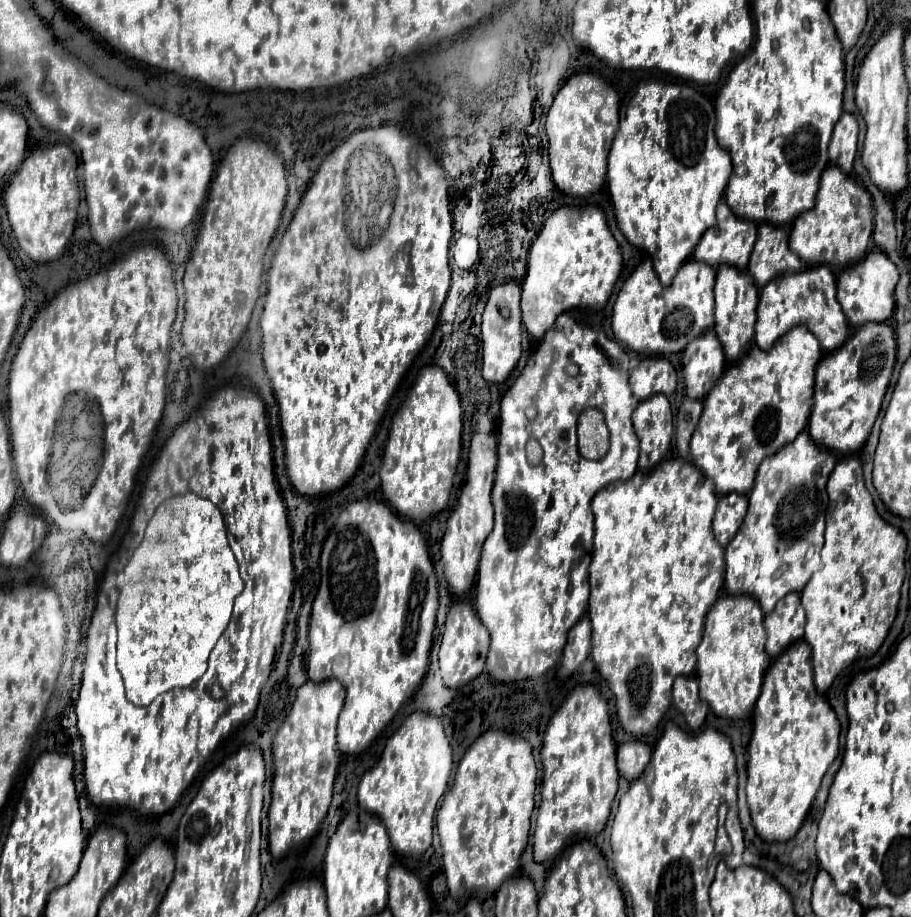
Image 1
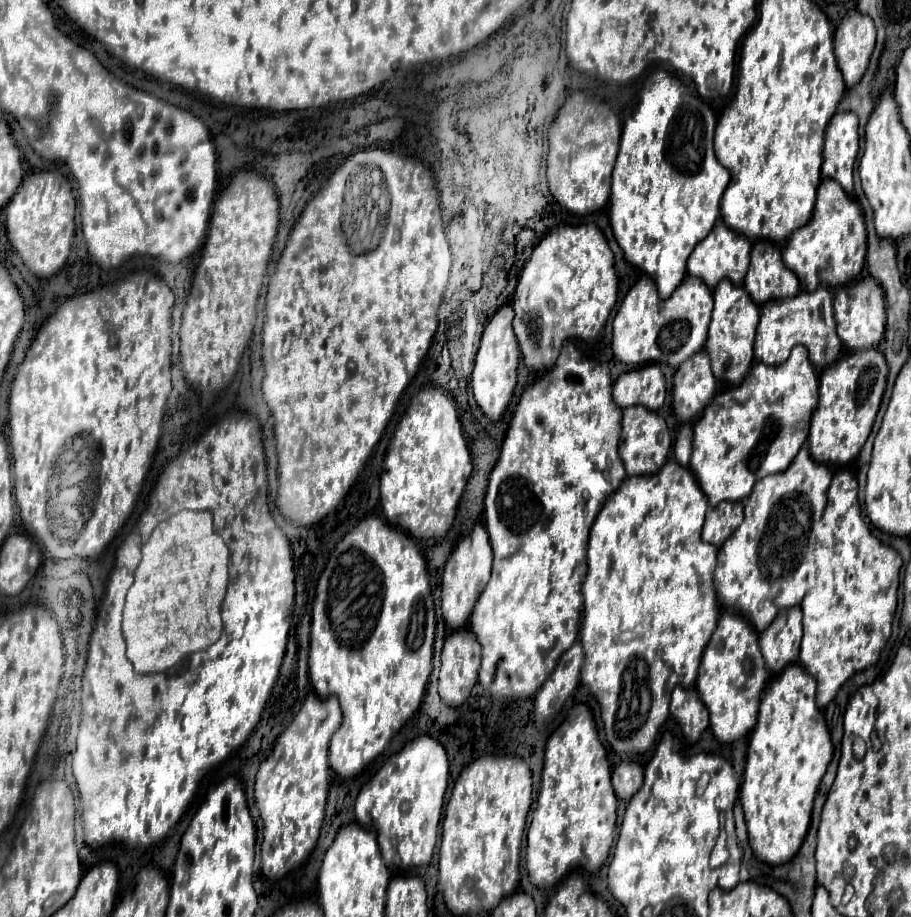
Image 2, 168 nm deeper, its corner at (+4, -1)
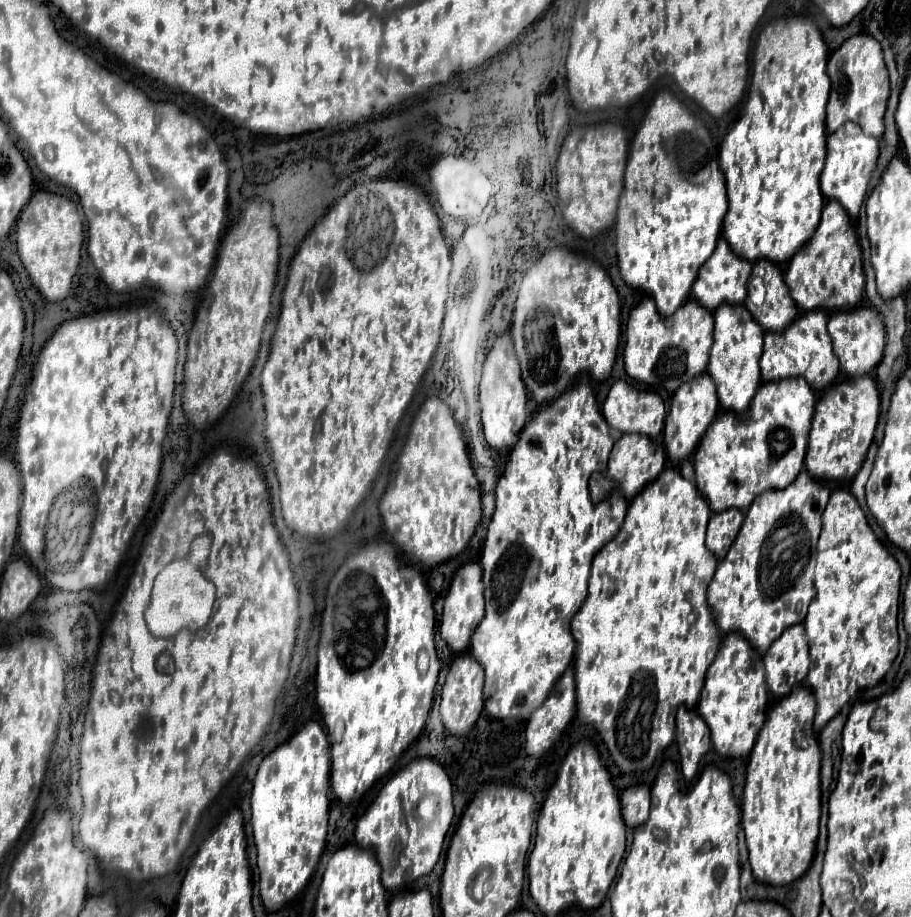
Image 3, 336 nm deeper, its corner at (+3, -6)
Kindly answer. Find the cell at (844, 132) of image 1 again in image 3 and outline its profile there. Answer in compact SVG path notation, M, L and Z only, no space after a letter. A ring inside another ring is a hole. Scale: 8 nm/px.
M847 121L835 133L827 135L827 161L821 173L821 193L829 199L837 199L853 219L859 215L859 207L867 193L871 171L877 163L877 155L877 139L867 135L857 123Z

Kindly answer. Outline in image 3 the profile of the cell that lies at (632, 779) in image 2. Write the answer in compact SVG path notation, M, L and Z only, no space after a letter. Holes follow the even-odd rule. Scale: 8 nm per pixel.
M629 785L621 795L621 813L625 823L633 829L639 827L649 813L649 787L647 785Z

